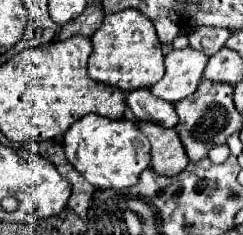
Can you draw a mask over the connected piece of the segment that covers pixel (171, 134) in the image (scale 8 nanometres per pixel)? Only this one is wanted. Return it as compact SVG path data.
M142 121L138 127L152 143L150 167L158 175L166 175L166 177L176 175L188 165L184 147L180 145L180 139L176 137L174 129L166 129L166 127L150 123L150 121Z

